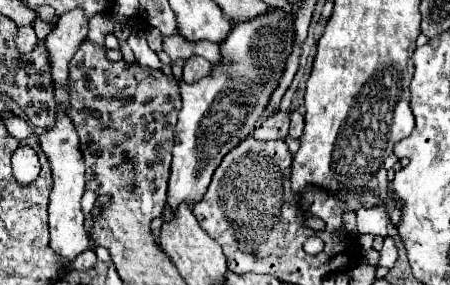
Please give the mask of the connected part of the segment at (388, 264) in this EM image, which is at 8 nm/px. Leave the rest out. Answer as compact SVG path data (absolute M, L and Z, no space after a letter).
M384 238L384 246L380 250L380 260L378 260L378 266L384 266L384 268L392 268L394 262L398 258L398 250L394 246L394 240L392 238Z

